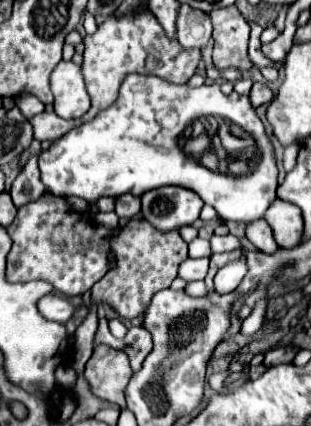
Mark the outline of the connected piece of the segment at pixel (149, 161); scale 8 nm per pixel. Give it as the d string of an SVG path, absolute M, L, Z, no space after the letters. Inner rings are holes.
M126 75L118 91L116 103L106 111L100 111L92 121L74 127L52 143L50 149L38 157L42 183L56 195L76 195L88 203L100 197L118 197L124 193L142 195L162 185L178 185L192 189L200 199L212 205L222 221L250 223L264 217L270 203L276 199L278 167L274 147L264 131L262 121L252 109L248 97L232 91L224 95L220 83L188 87L166 83L156 75ZM205 116L222 116L230 123L240 125L244 131L254 135L261 158L252 175L239 176L209 170L178 147L178 135L192 121Z

